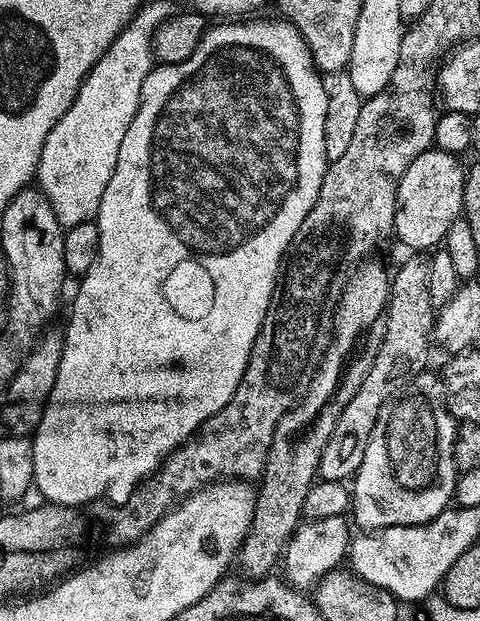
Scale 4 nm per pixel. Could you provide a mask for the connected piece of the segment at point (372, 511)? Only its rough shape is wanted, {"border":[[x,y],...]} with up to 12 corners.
{"border":[[424,370],[381,410],[353,477],[363,530],[455,495],[457,421]]}

